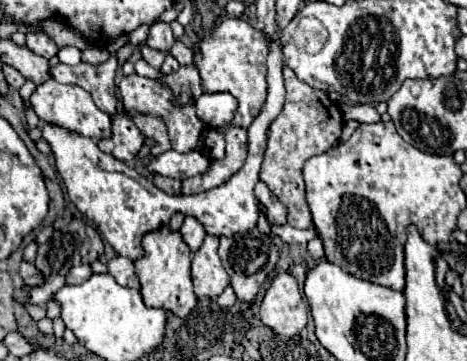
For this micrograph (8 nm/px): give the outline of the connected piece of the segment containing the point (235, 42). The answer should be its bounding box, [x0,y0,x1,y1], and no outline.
[193,18,265,128]

